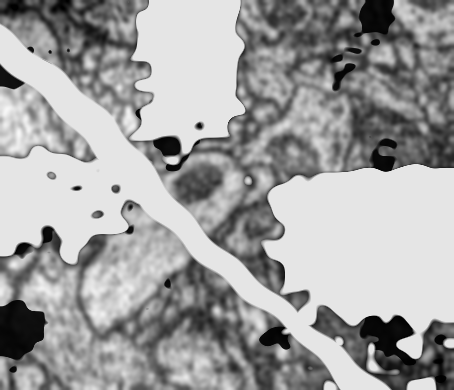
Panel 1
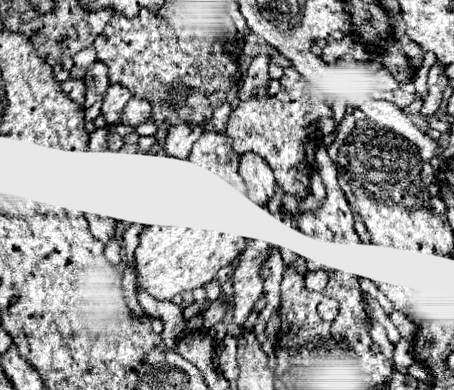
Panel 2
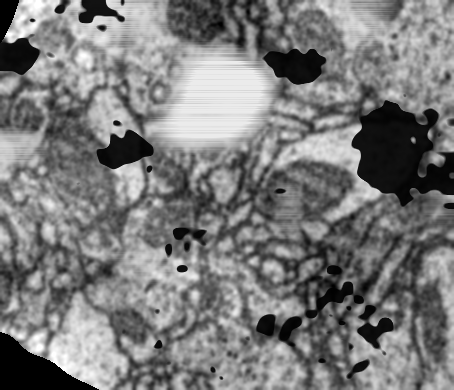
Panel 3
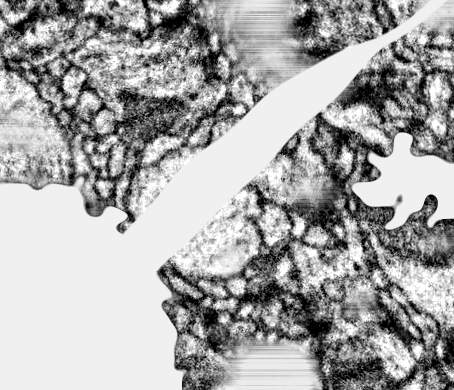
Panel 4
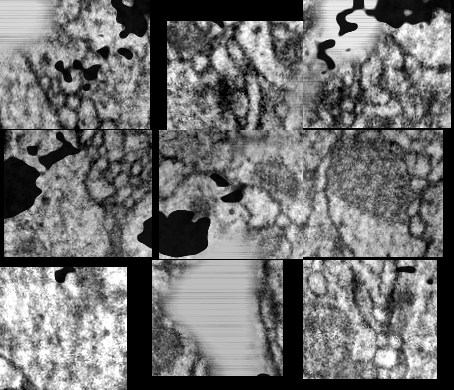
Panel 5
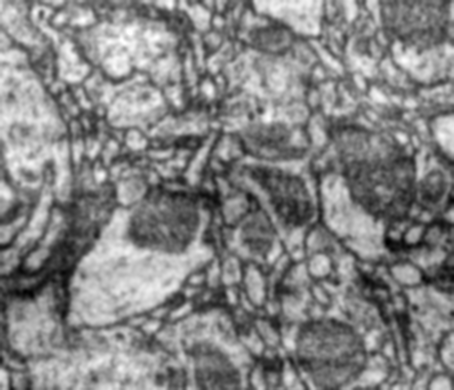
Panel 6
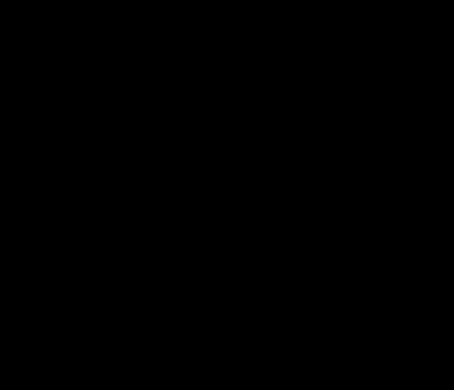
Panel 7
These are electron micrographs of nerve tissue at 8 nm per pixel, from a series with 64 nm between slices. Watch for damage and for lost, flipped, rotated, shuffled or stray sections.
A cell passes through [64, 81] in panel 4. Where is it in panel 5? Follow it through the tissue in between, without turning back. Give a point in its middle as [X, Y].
[88, 123]

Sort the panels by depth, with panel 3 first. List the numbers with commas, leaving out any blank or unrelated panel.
3, 6, 1, 5, 2, 4

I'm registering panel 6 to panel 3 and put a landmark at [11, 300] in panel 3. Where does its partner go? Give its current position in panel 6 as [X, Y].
[377, 5]

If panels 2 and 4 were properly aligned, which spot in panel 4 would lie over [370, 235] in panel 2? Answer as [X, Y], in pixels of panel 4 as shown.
[382, 272]

